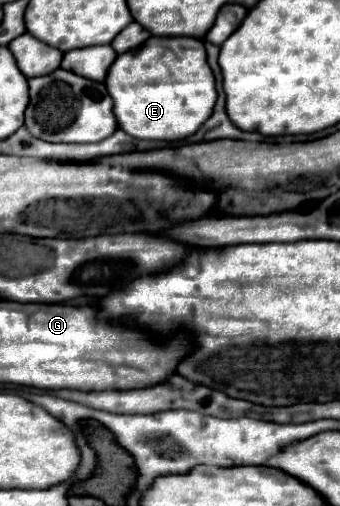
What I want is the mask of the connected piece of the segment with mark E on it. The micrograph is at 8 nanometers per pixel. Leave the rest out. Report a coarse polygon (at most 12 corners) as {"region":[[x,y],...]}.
{"region":[[149,37],[105,85],[119,127],[193,135],[217,99],[205,45]]}

